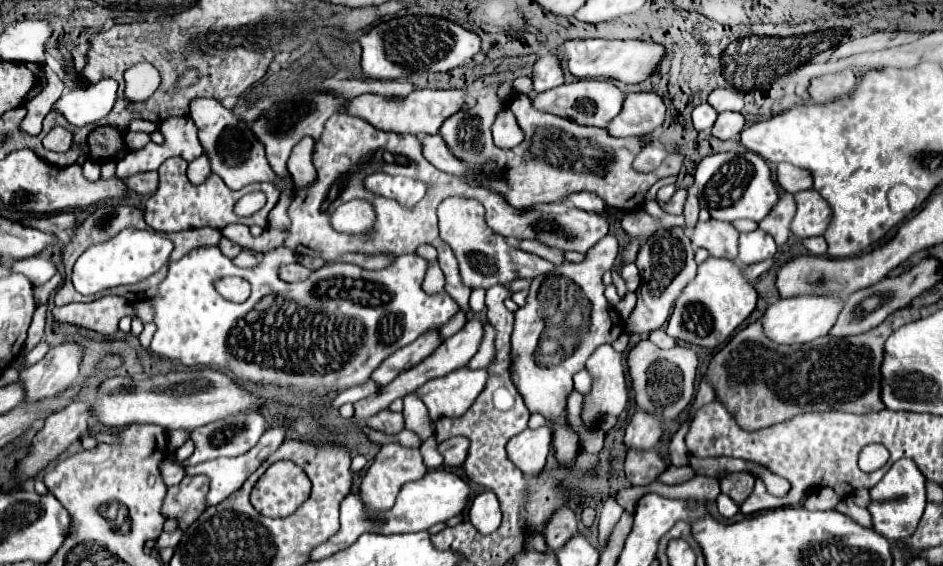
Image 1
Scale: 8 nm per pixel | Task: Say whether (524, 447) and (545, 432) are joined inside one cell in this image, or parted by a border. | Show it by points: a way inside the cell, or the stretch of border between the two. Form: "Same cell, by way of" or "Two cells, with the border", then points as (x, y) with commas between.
Same cell, by way of (534, 441)

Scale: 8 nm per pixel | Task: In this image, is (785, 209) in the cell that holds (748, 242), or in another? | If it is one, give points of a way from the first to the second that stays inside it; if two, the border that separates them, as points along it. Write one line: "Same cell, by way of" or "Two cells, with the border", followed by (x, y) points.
Two cells, with the border (758, 228), (765, 231), (765, 233), (768, 233), (775, 240), (775, 243), (779, 247)

